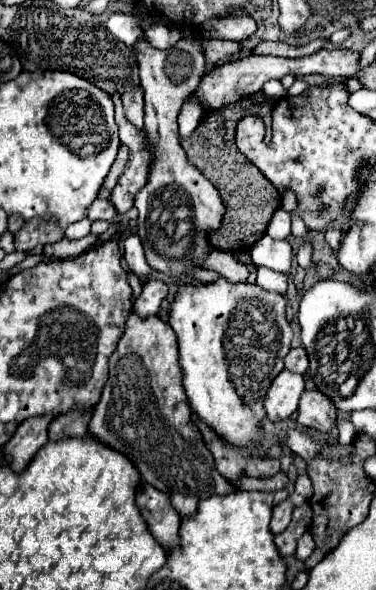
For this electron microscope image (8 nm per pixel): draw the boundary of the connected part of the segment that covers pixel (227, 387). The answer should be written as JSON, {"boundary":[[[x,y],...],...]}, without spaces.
{"boundary":[[[220,276],[206,284],[180,284],[178,292],[170,304],[168,324],[178,338],[178,362],[182,366],[182,386],[190,400],[190,406],[200,420],[206,420],[210,428],[218,428],[226,440],[242,444],[242,448],[252,448],[260,436],[260,420],[266,418],[262,402],[272,380],[284,368],[284,356],[290,352],[292,328],[286,320],[286,300],[278,292],[268,292],[256,282],[228,282]]]}

